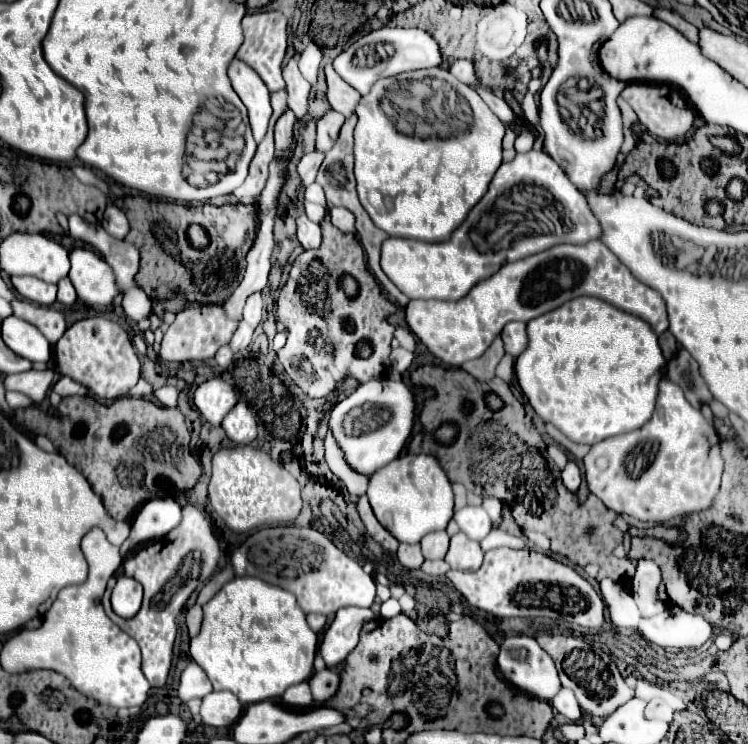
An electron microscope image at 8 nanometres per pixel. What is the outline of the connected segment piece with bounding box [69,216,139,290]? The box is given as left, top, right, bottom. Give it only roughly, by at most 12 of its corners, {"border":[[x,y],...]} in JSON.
{"border":[[69,216],[69,234],[87,242],[133,286],[139,248],[109,236],[103,226]]}

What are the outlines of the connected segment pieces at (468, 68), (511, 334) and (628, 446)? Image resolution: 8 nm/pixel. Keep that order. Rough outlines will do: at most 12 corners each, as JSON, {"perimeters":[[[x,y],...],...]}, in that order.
{"perimeters":[[[471,62],[453,64],[451,74],[463,84],[477,84]],[[509,322],[501,332],[505,352],[521,356],[527,348],[527,324]],[[667,378],[653,418],[597,442],[589,490],[643,522],[709,508],[719,436]]]}

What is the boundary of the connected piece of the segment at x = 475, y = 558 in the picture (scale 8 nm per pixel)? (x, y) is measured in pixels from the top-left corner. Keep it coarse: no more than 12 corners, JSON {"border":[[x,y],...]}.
{"border":[[463,532],[451,538],[445,562],[461,572],[479,570],[483,550]]}

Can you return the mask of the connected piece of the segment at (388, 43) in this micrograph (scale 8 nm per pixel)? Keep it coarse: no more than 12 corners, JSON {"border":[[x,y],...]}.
{"border":[[381,28],[333,60],[355,90],[441,62],[419,28]]}

